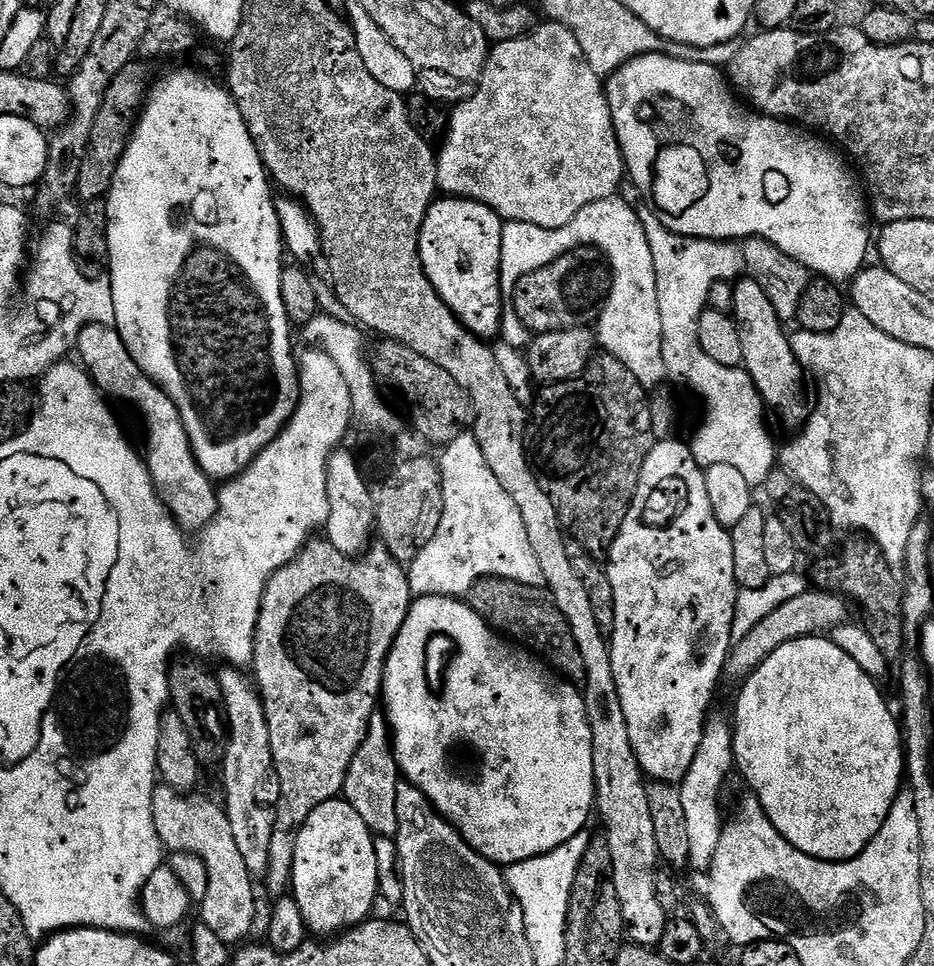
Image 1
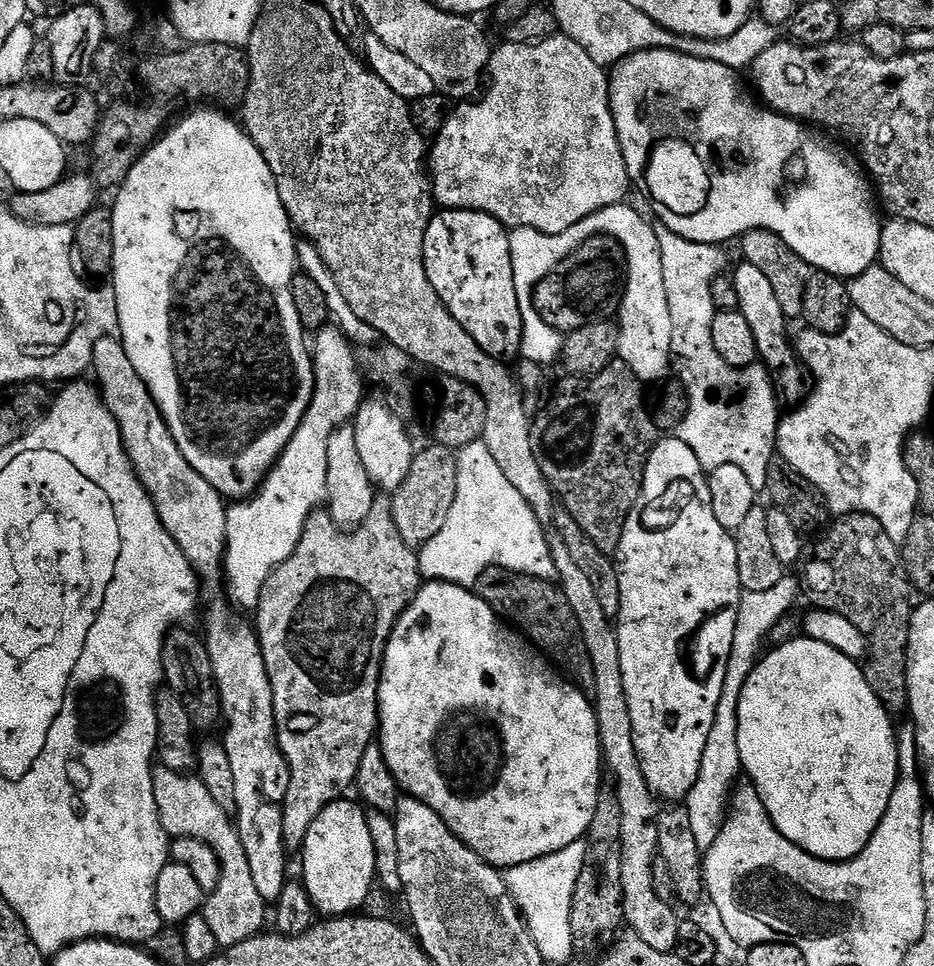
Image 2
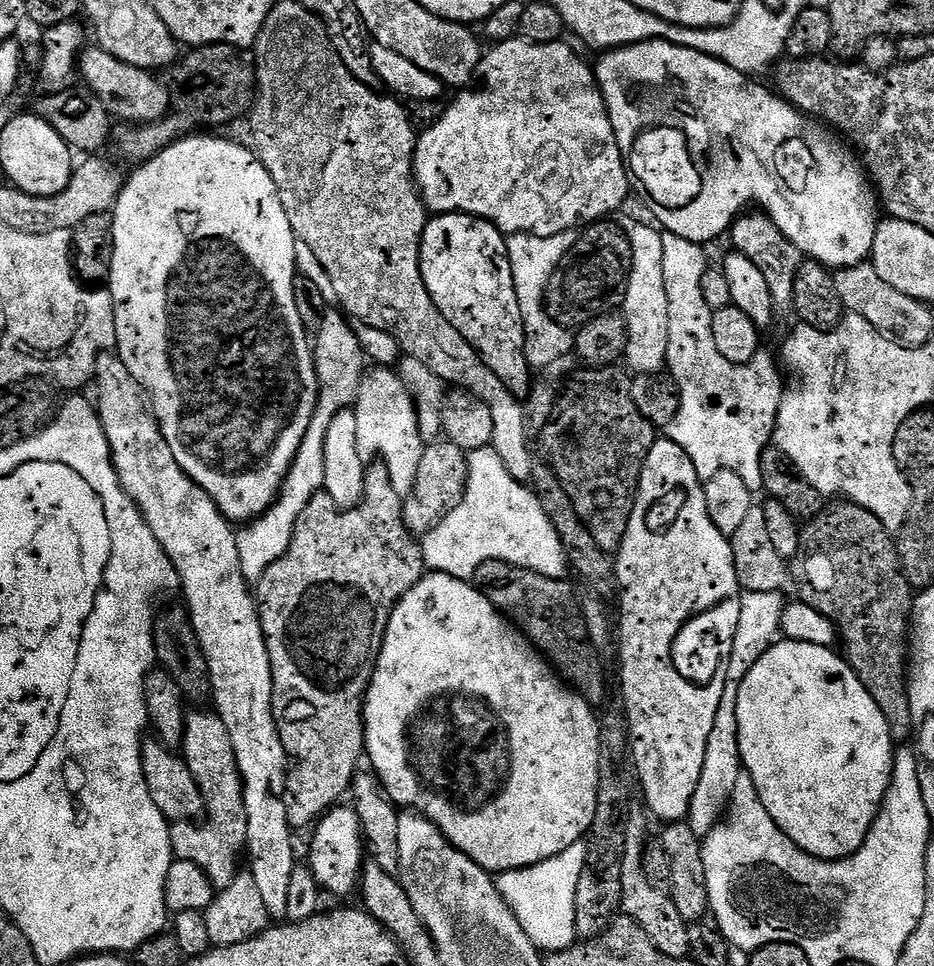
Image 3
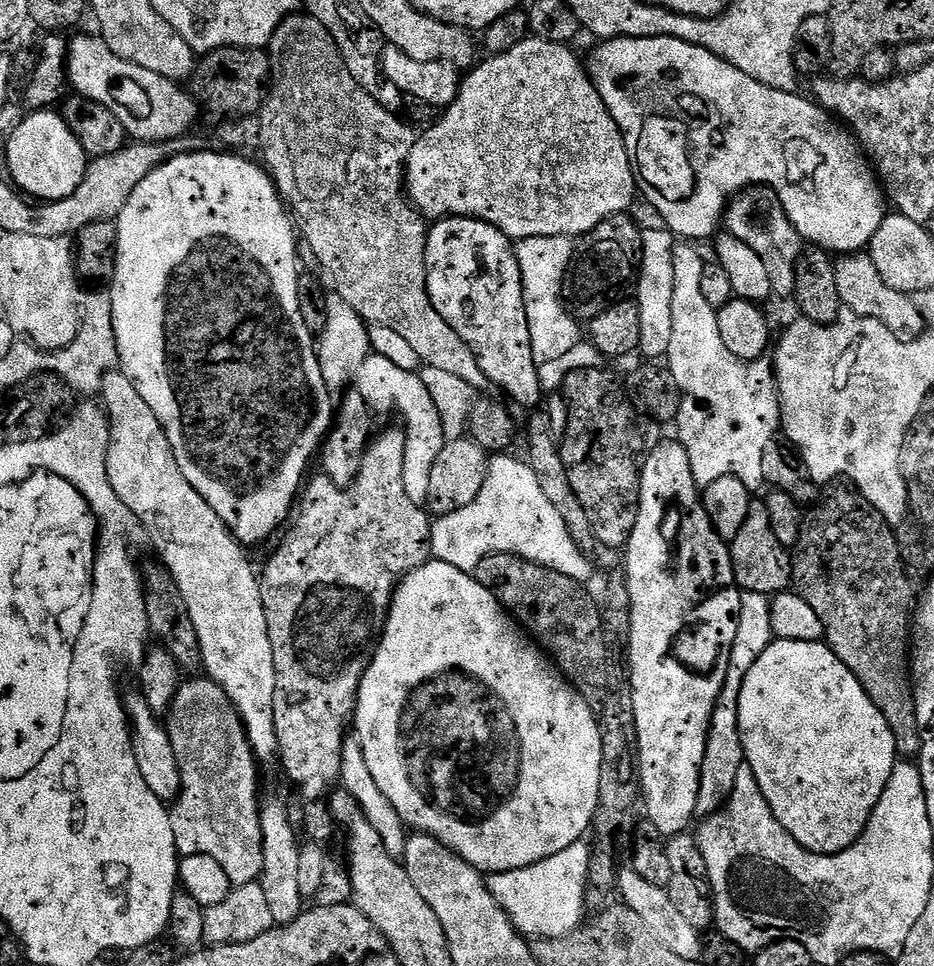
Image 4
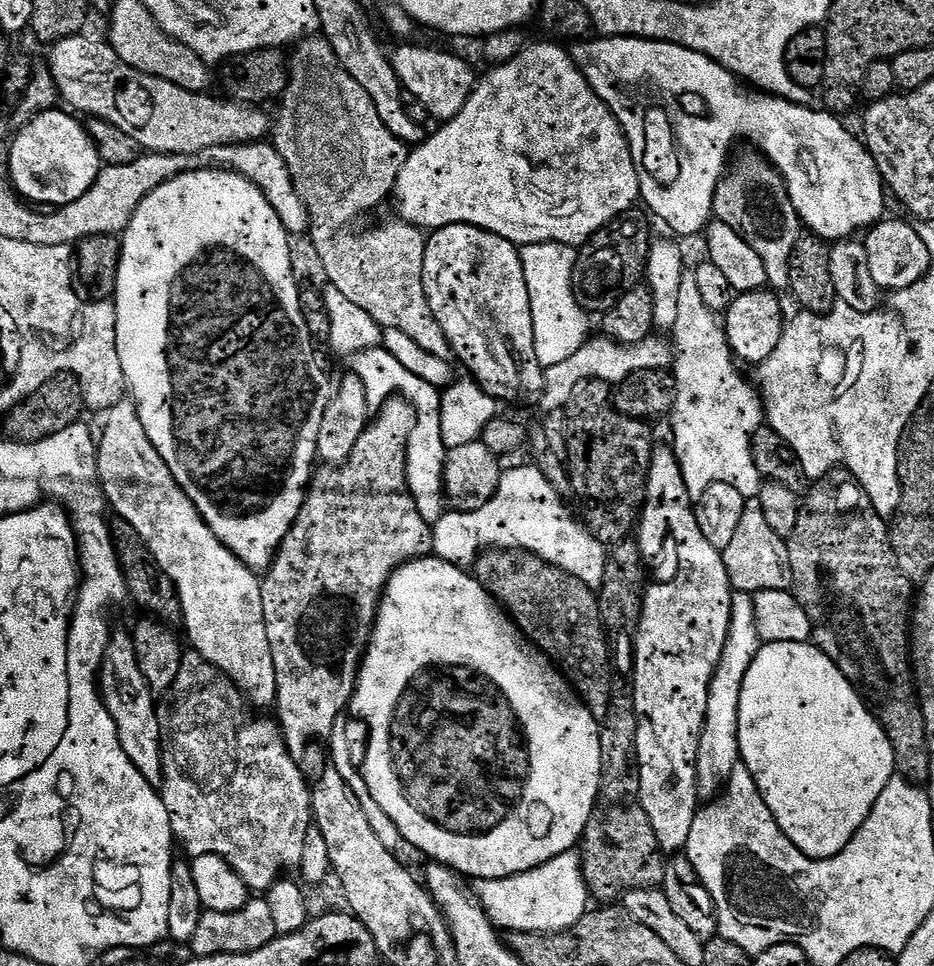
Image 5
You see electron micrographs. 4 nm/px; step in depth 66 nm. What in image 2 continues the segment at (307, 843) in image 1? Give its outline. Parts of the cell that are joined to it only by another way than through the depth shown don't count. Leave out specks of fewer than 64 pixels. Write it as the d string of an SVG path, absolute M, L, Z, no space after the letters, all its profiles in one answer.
M341 798L326 805L322 814L314 818L304 839L304 857L300 860L304 867L302 883L312 899L313 909L324 918L359 913L377 879L375 848L368 826L369 813L355 799L348 799Z

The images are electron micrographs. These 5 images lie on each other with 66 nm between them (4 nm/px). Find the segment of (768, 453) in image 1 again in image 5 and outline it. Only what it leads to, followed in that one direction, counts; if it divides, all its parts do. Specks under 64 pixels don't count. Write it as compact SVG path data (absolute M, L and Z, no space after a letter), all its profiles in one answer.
M686 274L682 278L681 290L678 293L678 318L674 329L674 375L676 378L676 401L670 413L670 421L672 420L672 441L671 447L676 453L678 462L682 466L682 478L686 482L686 490L690 494L693 502L699 502L702 494L706 494L706 490L710 490L710 486L715 484L729 484L734 486L734 490L738 490L738 494L742 494L746 498L756 498L760 493L762 485L762 477L758 466L754 466L754 458L752 457L752 435L765 423L766 409L762 403L762 397L754 387L753 381L748 380L739 372L737 361L732 354L732 348L728 345L728 335L725 334L721 321L718 319L717 313L712 312L706 306L706 302L702 302L702 293L698 291L698 282L695 275Z

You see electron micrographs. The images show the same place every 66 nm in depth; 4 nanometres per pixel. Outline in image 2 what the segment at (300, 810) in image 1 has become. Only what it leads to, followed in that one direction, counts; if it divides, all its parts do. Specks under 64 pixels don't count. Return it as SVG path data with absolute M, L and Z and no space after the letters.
M377 502L373 504L368 517L358 525L355 530L345 530L335 524L327 511L317 510L310 514L306 522L298 546L286 562L282 562L266 578L266 582L260 591L260 601L254 610L256 624L254 631L260 637L260 653L266 662L266 674L270 678L270 690L274 702L274 718L276 719L276 742L280 745L280 753L284 755L284 761L288 763L288 788L282 797L284 809L284 846L285 849L303 849L304 839L309 826L322 814L326 805L333 804L335 800L345 795L347 788L351 789L356 782L358 766L362 762L362 754L366 754L368 748L373 747L378 736L378 705L376 695L380 689L380 668L384 664L384 651L388 645L390 634L398 622L398 618L404 613L405 606L416 596L422 583L420 575L420 557L417 549L409 547L402 542L402 536L394 526L392 509L387 503Z

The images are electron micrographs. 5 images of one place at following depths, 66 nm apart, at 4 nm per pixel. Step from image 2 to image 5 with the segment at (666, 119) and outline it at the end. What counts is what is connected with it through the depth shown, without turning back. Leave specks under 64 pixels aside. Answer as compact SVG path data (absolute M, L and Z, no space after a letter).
M633 36L592 39L581 39L577 43L580 45L571 49L572 61L622 126L638 174L640 200L648 203L647 211L653 217L656 215L666 227L673 228L677 237L696 236L699 232L701 235L707 229L713 219L714 190L729 167L728 151L739 136L757 144L763 159L780 171L801 225L811 235L825 242L847 240L863 233L885 215L886 189L878 166L863 139L857 133L855 136L840 121L843 119L839 115L828 110L815 112L815 107L795 104L780 96L757 94L745 87L733 72L727 72L721 64L706 58L706 54L686 50L677 44L639 40Z

